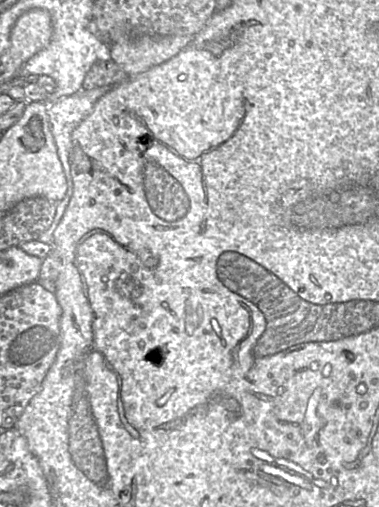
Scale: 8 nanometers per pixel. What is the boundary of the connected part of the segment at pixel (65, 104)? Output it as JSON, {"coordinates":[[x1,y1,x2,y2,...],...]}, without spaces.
{"coordinates":[[106,85,102,87,98,87,92,90,83,90,81,89,77,93,72,95,62,97,57,101,53,102,52,104,48,104,47,106,47,115,50,122,50,130,54,139,54,142,57,146,57,153,62,164,62,168,65,174,66,182,67,182,67,191,64,198,57,203,56,212,54,215,54,219,50,227,42,233,37,240,49,244,50,246,53,245,53,234,55,229,57,228,64,211,70,201,70,198,73,193,73,181,70,172,70,162,69,162,69,155,71,149,71,134,73,130,83,121,93,110,95,103,102,97,104,94,112,90,116,85]]}

